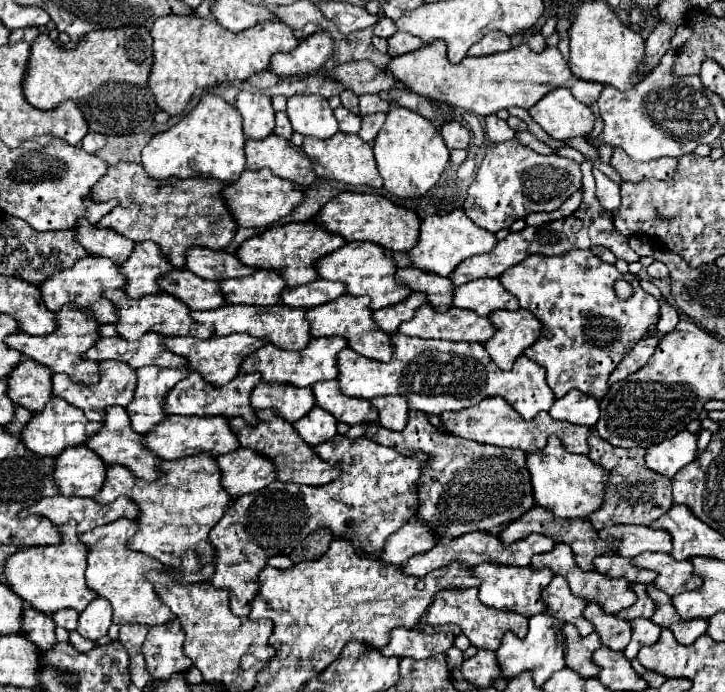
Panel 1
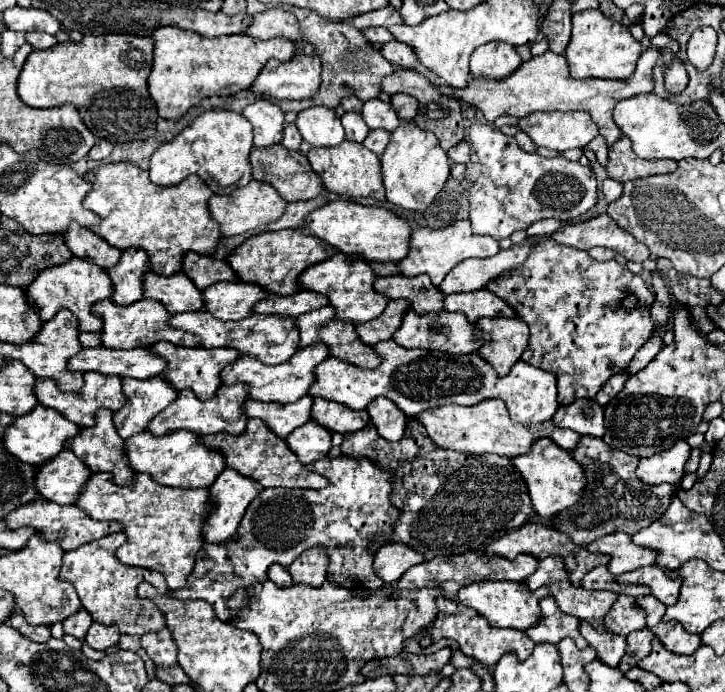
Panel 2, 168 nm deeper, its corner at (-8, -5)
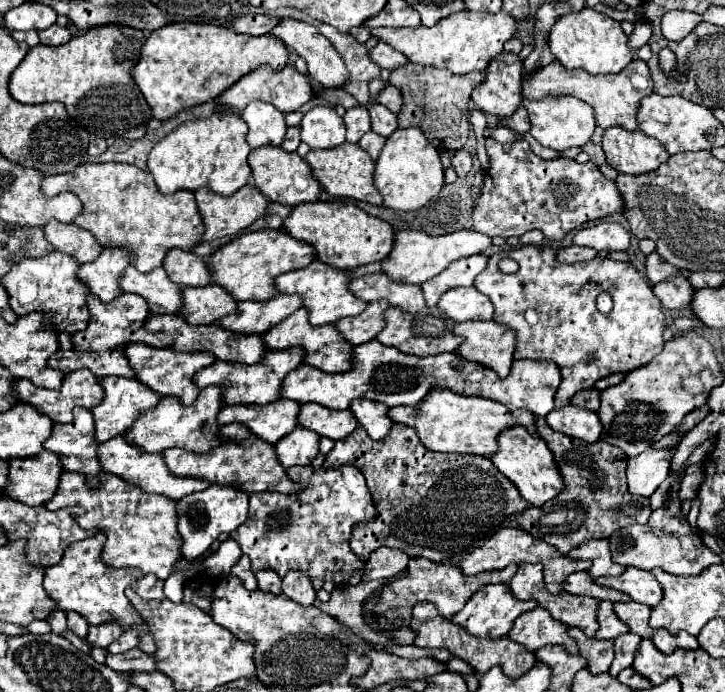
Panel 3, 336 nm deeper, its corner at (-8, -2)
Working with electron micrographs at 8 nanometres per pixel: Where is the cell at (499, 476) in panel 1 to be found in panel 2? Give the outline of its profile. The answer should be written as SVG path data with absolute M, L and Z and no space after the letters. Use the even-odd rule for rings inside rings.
M417 418L409 420L405 436L397 444L381 438L377 430L369 424L363 430L345 436L341 450L347 456L369 456L371 460L377 460L379 464L383 464L383 468L395 470L393 504L401 508L403 516L397 522L397 528L393 530L391 542L403 542L415 548L417 552L425 556L425 560L431 560L435 556L445 556L445 554L449 556L449 554L461 554L467 550L479 550L483 544L523 526L535 516L525 480L513 466L511 458L493 456L493 454L465 456L461 452L449 452L445 448L437 448L437 444L429 440L425 426Z

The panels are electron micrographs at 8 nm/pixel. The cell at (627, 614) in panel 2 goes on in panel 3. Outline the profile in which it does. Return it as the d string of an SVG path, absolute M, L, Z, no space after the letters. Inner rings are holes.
M601 601L597 609L599 619L599 639L615 639L629 631L629 627L623 621L617 621L617 615L613 613L611 601Z

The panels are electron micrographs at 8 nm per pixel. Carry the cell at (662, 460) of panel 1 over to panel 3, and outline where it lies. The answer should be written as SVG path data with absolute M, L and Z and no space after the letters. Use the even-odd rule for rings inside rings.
M647 449L645 453L627 461L627 489L631 495L651 497L655 489L667 479L673 451Z

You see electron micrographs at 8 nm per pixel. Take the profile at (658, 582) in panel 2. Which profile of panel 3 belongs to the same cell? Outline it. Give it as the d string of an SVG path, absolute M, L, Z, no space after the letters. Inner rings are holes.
M625 567L619 577L599 577L595 583L617 589L629 595L633 601L649 607L657 605L661 599L661 585L657 585L657 579L649 571L641 571L637 567Z

